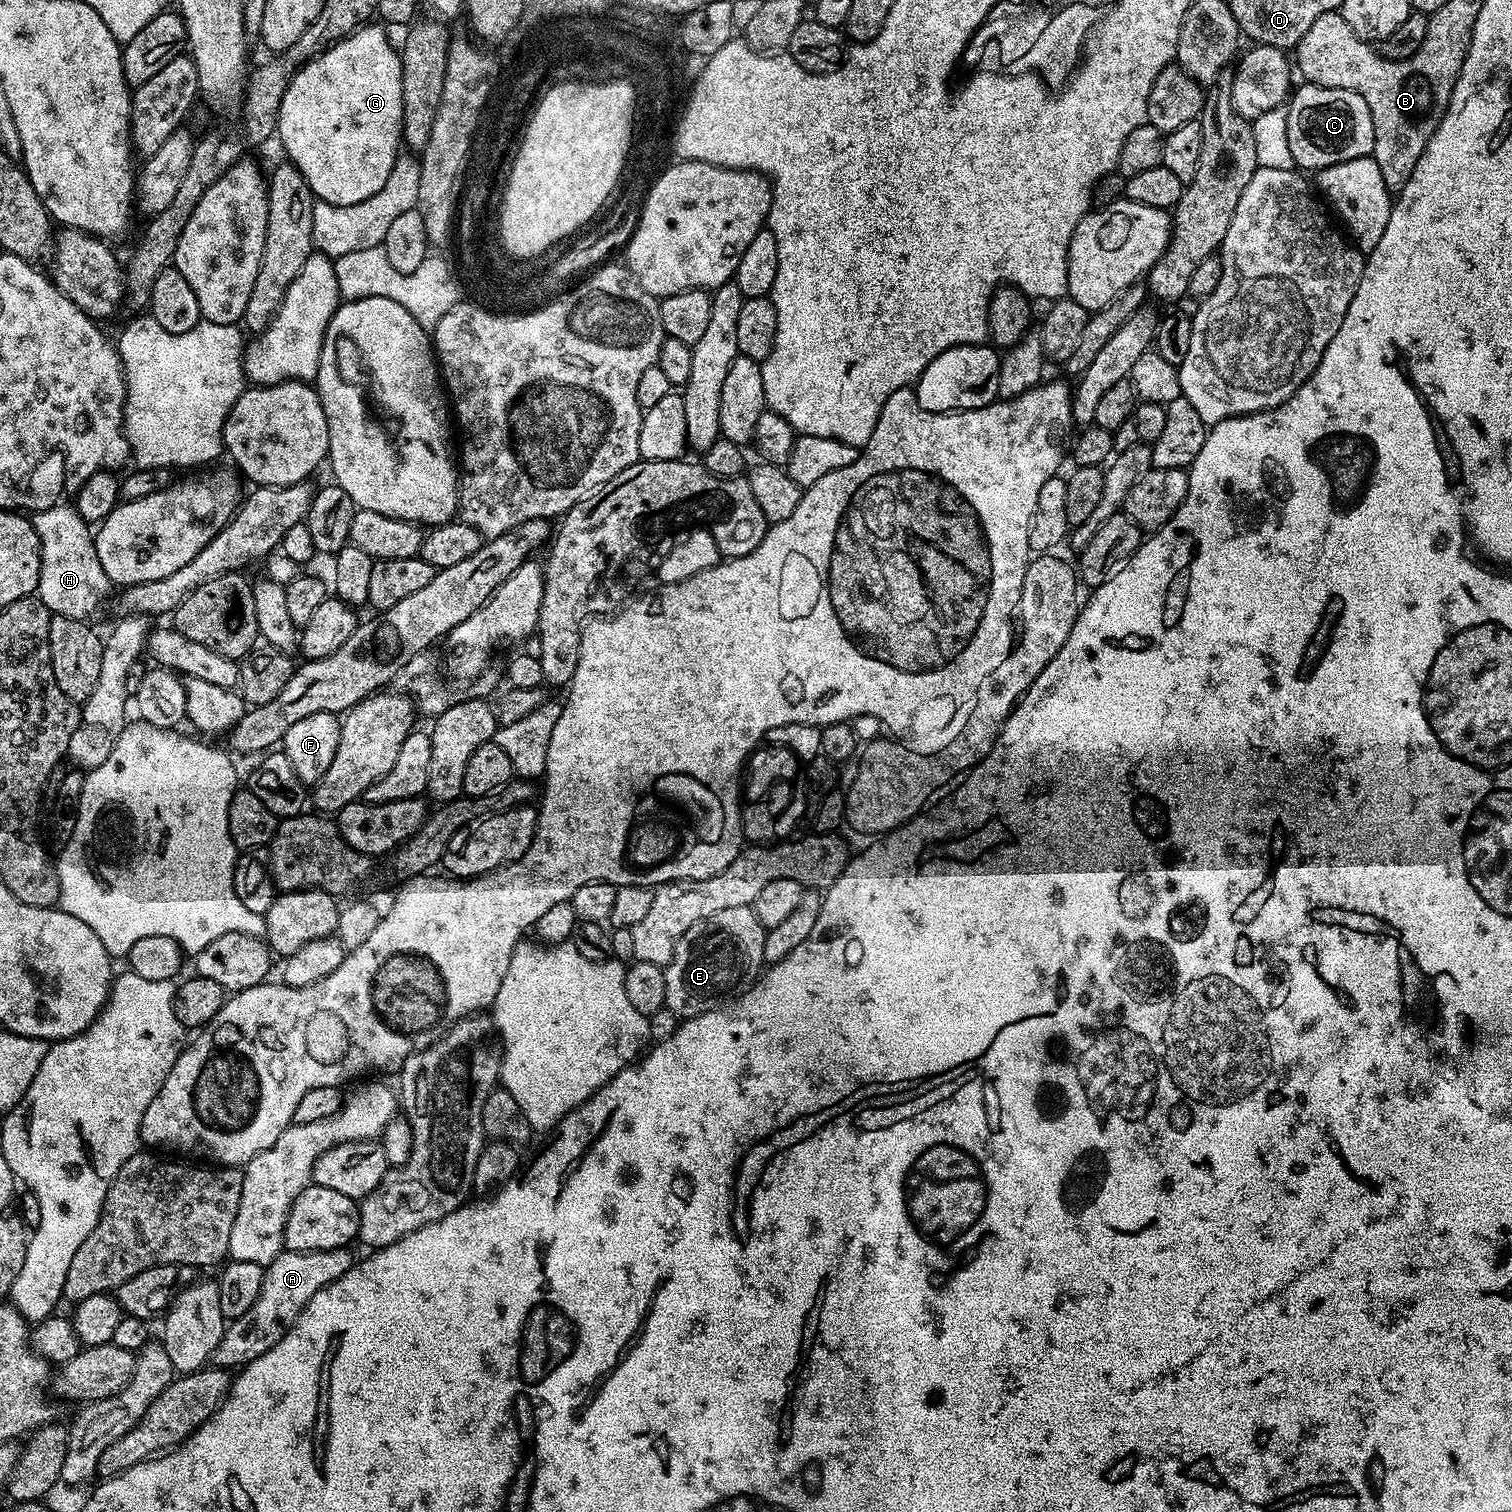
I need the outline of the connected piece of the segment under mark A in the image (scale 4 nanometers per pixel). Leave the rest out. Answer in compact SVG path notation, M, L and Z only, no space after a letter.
M348 1248L318 1250L317 1252L289 1252L282 1250L266 1265L262 1278L262 1290L254 1298L254 1306L238 1319L231 1321L222 1334L222 1342L214 1346L211 1363L225 1370L239 1370L254 1362L266 1350L270 1350L294 1326L302 1314L306 1302L318 1294L330 1282L342 1278L352 1268L354 1257Z

